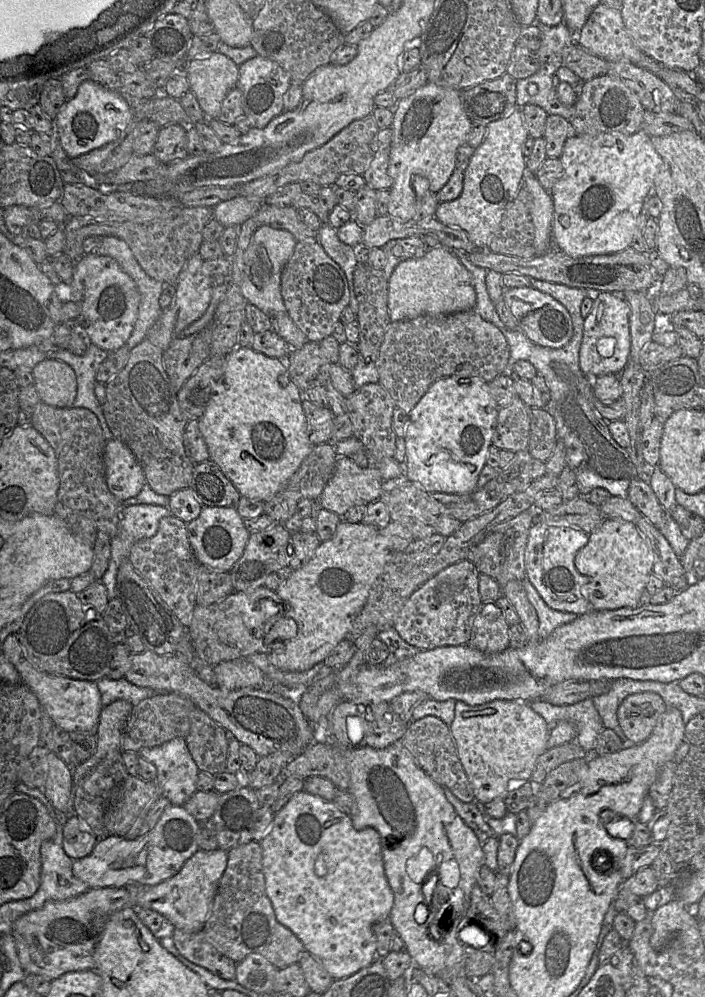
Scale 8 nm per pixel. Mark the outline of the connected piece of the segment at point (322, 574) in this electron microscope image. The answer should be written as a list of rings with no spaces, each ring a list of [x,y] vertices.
[[[341,519],[334,536],[321,542],[311,560],[302,568],[290,571],[289,577],[275,590],[282,601],[291,606],[290,615],[297,624],[297,634],[290,640],[269,645],[271,652],[267,655],[271,664],[283,672],[304,672],[323,662],[336,645],[348,637],[352,622],[364,607],[370,589],[383,571],[391,551],[377,527]]]

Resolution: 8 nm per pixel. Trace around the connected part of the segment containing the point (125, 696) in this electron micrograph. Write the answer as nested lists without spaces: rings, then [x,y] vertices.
[[[104,677],[97,681],[97,687],[101,694],[103,706],[107,706],[116,700],[126,700],[135,706],[142,700],[153,697],[158,693],[151,688],[136,686],[125,678],[112,680]]]

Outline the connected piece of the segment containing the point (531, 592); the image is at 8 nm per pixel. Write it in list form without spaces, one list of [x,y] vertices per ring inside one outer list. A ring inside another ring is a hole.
[[[525,570],[525,577],[522,580],[522,583],[524,585],[528,600],[530,601],[530,603],[533,605],[533,607],[535,608],[537,612],[537,616],[539,620],[538,635],[540,639],[544,639],[548,637],[555,628],[557,628],[560,625],[572,622],[578,617],[577,614],[574,614],[571,612],[562,612],[562,611],[558,611],[558,610],[550,608],[545,603],[545,601],[542,599],[542,597],[540,596],[536,588],[533,586],[533,584],[530,582],[528,577],[526,576],[526,570]]]

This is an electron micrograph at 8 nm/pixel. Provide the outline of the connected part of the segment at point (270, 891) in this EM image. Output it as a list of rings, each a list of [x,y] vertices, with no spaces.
[[[302,790],[295,793],[281,810],[274,815],[272,825],[260,842],[262,848],[262,868],[265,891],[279,923],[291,930],[302,942],[304,950],[312,954],[327,970],[334,980],[345,979],[362,968],[371,965],[376,956],[376,925],[389,918],[394,904],[394,893],[385,874],[380,834],[372,827],[356,830],[352,818],[333,802],[311,795]]]

